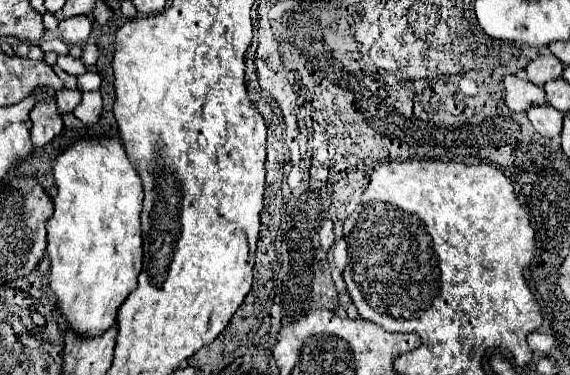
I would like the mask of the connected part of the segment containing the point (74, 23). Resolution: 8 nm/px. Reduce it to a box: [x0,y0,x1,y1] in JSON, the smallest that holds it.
[58,16,92,44]

